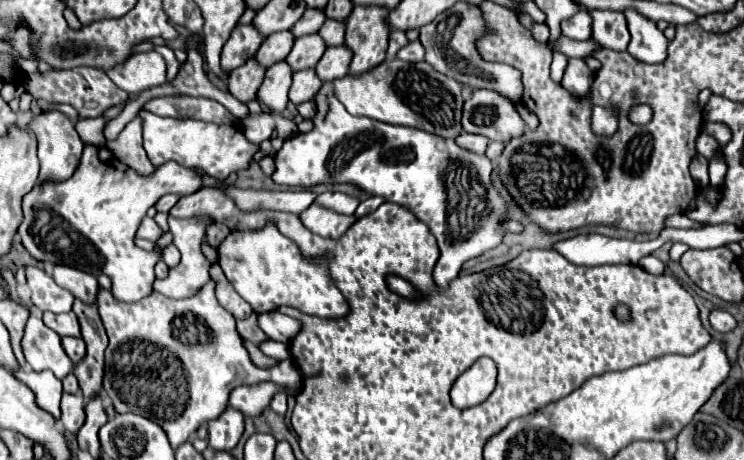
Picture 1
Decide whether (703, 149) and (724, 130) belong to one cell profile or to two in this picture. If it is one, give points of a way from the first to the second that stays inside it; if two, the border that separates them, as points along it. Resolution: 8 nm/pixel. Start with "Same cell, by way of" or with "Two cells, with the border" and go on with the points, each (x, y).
Two cells, with the border (703, 129), (705, 129), (710, 135), (713, 135), (718, 140), (718, 143), (721, 145), (722, 149)

